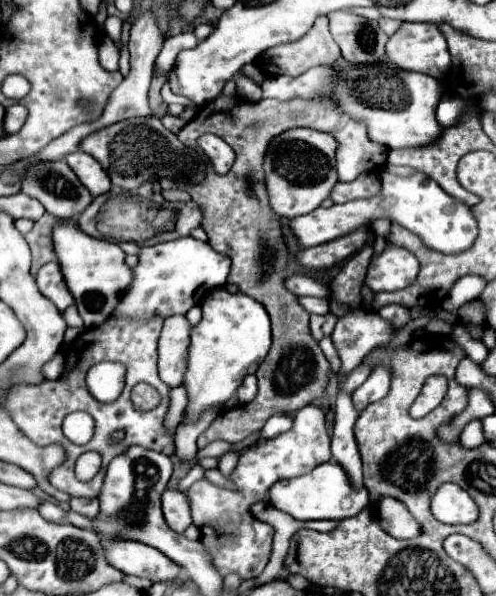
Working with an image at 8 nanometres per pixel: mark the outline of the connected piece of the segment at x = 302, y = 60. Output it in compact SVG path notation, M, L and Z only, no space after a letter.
M320 16L316 18L314 26L304 34L304 38L298 38L294 42L288 42L284 46L276 46L276 48L270 48L270 50L264 50L264 54L258 56L256 60L256 66L260 68L260 72L264 76L278 76L278 74L288 74L288 76L300 76L304 74L306 70L310 70L312 66L318 66L318 64L332 64L336 60L340 60L340 48L336 46L334 38L330 36L328 32L328 18L326 16Z

